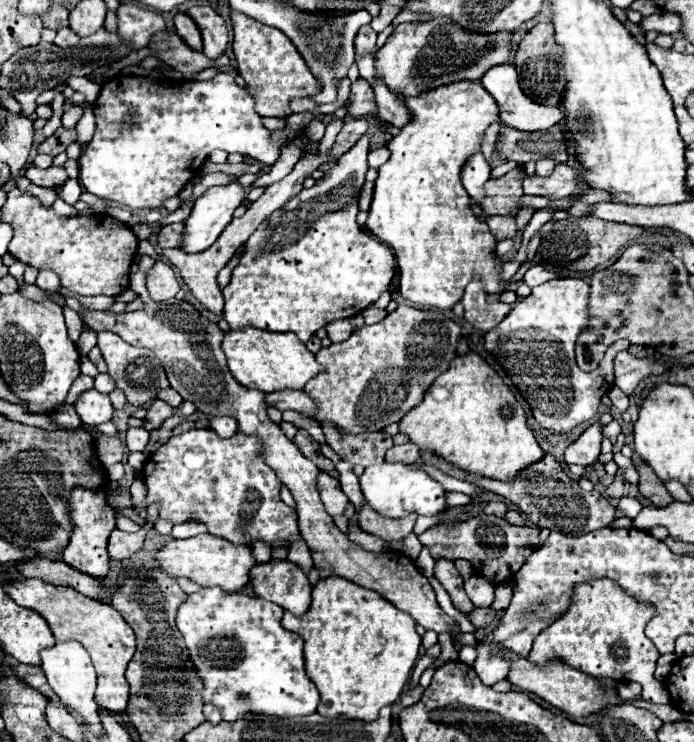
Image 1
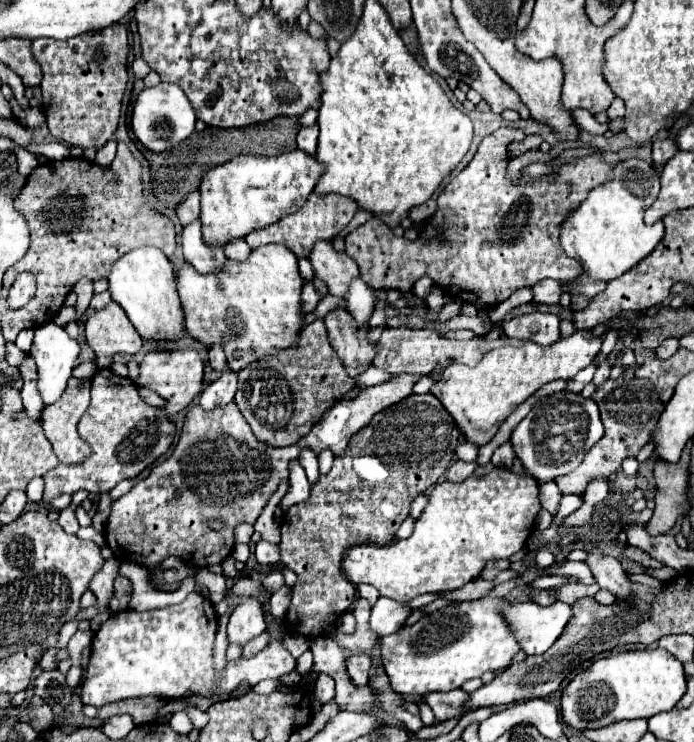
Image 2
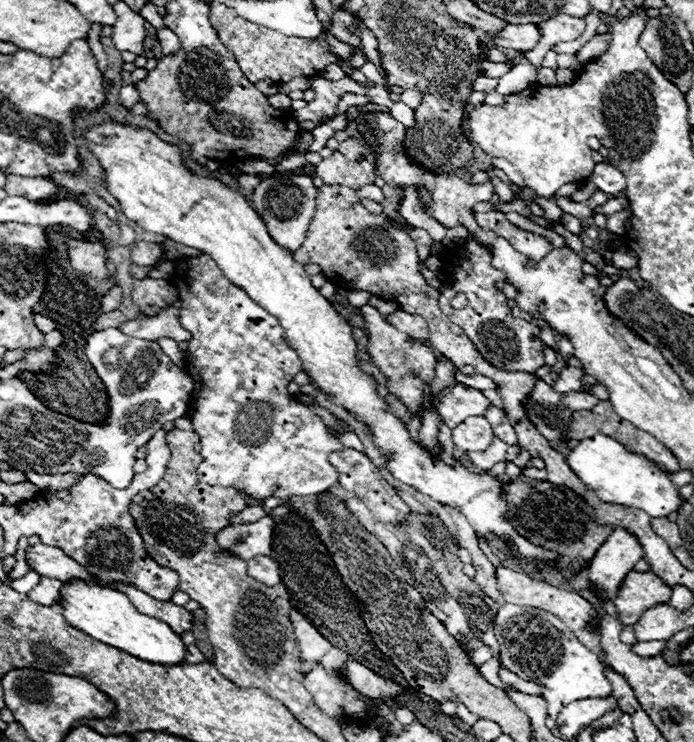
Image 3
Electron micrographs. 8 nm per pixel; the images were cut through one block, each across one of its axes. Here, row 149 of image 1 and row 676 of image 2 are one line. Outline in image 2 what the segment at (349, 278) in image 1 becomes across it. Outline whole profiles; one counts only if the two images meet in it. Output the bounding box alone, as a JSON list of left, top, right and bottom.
[348,654,372,686]

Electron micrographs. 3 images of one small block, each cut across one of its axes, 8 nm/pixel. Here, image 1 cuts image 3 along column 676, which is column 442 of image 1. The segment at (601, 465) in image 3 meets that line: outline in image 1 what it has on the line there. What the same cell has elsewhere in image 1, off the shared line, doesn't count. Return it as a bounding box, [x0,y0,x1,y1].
[360,462,446,518]

